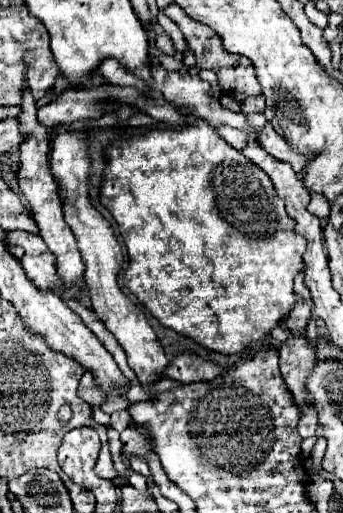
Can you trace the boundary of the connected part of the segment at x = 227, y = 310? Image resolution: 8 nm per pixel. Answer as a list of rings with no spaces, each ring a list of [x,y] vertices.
[[[196,118],[194,124],[182,128],[182,130],[152,130],[140,138],[130,138],[116,142],[106,148],[106,160],[108,166],[102,174],[102,186],[100,186],[100,202],[106,204],[112,218],[120,226],[120,234],[124,238],[124,244],[128,248],[128,268],[124,270],[124,284],[128,290],[150,310],[150,314],[166,328],[172,328],[174,332],[188,336],[196,340],[200,346],[220,352],[220,354],[240,354],[248,348],[256,348],[270,330],[280,324],[282,316],[286,316],[294,302],[294,290],[292,280],[298,272],[304,270],[302,254],[306,252],[306,240],[304,236],[298,236],[292,232],[292,218],[284,212],[284,200],[276,196],[276,190],[272,188],[272,182],[256,164],[252,164],[240,150],[226,144],[226,140],[208,124],[204,118]]]

